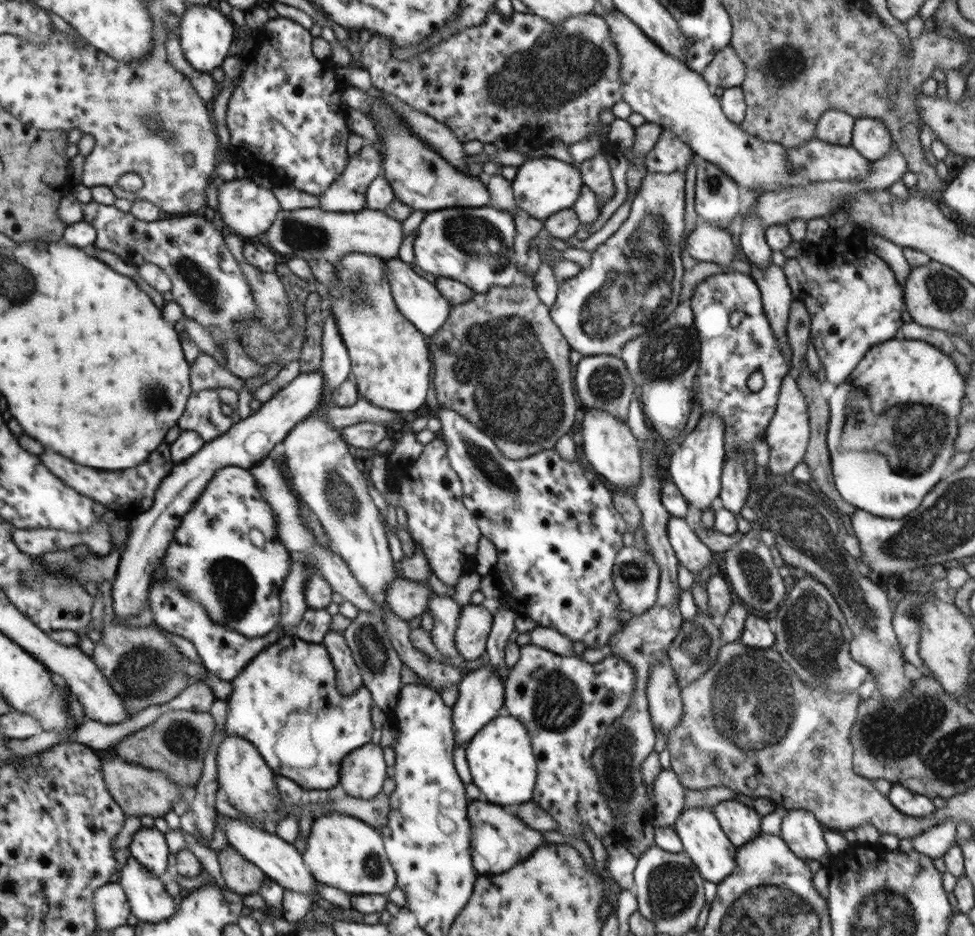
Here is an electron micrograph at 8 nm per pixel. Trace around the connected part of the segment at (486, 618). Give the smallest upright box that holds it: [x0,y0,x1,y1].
[455,602,493,660]

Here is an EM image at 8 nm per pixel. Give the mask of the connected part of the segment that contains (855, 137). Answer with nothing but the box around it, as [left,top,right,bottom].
[851,118,893,161]

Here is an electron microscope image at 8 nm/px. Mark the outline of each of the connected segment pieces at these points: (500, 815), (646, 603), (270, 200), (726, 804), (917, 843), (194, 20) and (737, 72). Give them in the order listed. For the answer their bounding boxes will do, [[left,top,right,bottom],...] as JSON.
[[467,799,548,875],[612,546,660,617],[218,178,281,239],[712,800,761,848],[912,818,956,860],[178,5,234,74],[701,46,746,89]]

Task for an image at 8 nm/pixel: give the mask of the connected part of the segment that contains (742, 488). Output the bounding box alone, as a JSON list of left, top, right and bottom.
[719,460,750,514]

